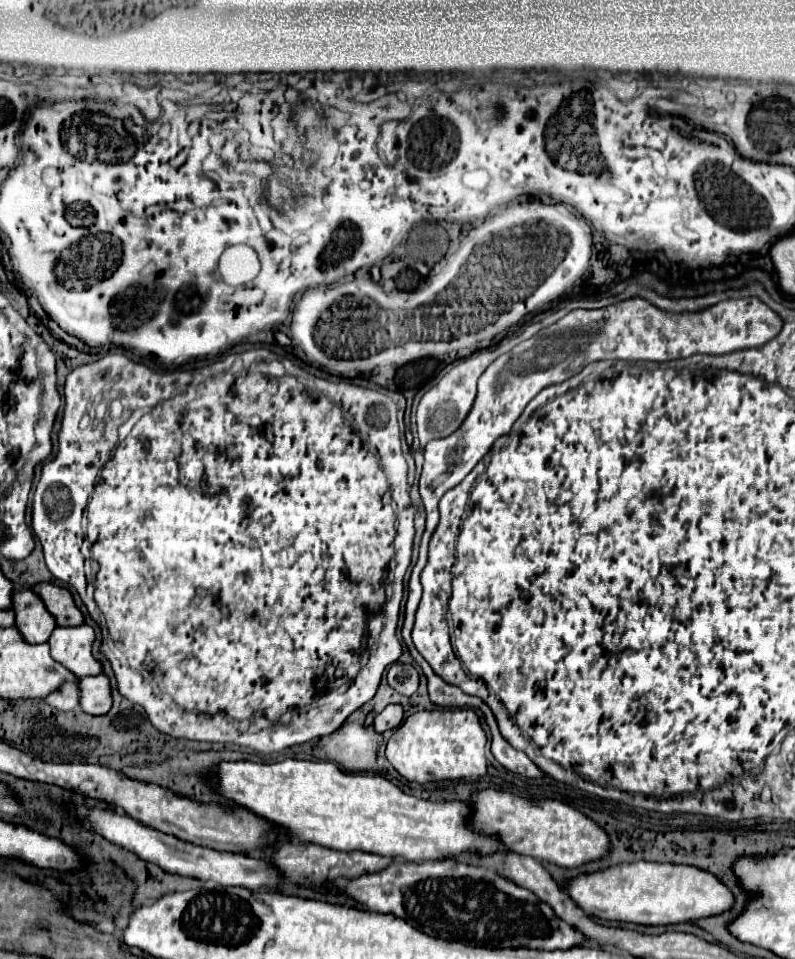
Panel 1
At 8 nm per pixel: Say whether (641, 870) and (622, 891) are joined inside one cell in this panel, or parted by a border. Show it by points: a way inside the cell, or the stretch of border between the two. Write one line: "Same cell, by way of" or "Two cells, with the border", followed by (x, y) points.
Same cell, by way of (631, 892)

